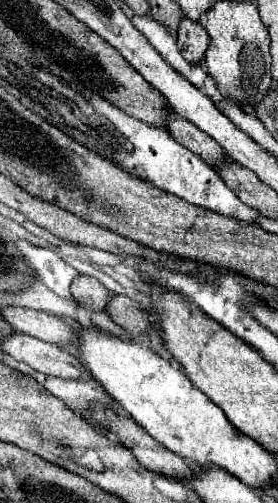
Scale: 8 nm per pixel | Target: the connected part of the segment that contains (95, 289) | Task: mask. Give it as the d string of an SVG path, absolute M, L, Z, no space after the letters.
M80 275L72 283L72 297L76 299L80 307L88 311L106 311L112 299L112 293L102 283L98 283L94 277Z

